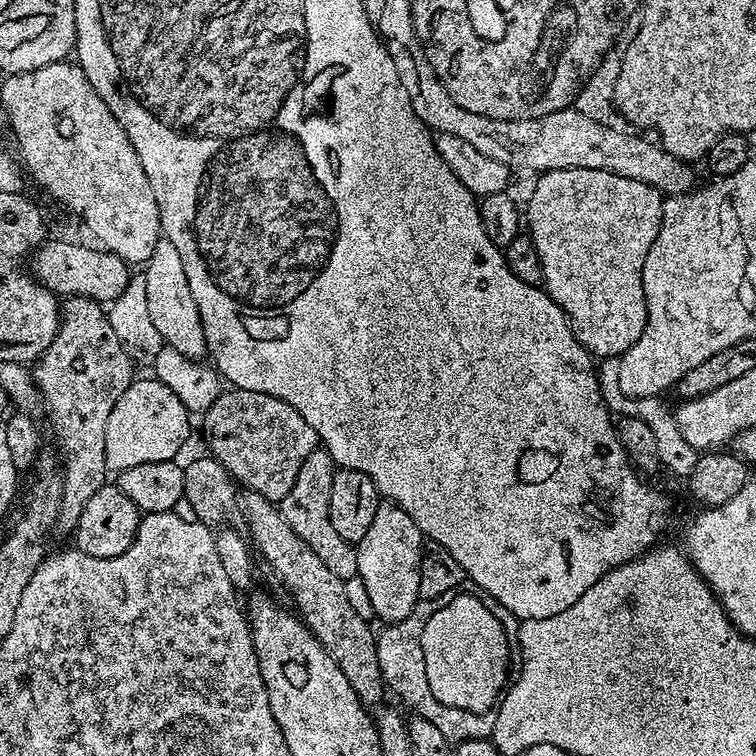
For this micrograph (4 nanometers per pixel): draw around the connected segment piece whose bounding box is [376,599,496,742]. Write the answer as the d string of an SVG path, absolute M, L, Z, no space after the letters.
M422 600L414 606L414 610L410 614L406 614L406 618L402 618L402 622L394 622L393 624L381 627L376 637L376 645L378 646L378 666L382 670L382 678L386 685L387 691L392 692L405 704L405 709L413 708L411 711L417 716L426 718L426 722L434 722L434 726L438 726L438 730L442 730L442 734L446 734L446 738L450 742L459 742L462 740L487 740L494 730L494 722L496 721L495 711L484 713L471 713L470 710L454 709L452 706L443 705L434 698L434 693L430 690L429 679L426 676L426 659L422 650L422 634L426 629L427 620L431 618L437 609L435 603Z

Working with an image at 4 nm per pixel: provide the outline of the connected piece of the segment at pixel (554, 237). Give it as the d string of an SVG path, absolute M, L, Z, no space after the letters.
M549 170L535 180L528 208L526 204L526 232L538 246L538 258L542 258L542 287L564 311L576 341L587 352L596 358L621 357L642 338L646 326L642 266L660 229L665 197L646 182L634 182L634 178L622 178L606 170Z

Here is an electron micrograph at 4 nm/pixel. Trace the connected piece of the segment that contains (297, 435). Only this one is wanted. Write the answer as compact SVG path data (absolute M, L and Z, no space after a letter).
M229 387L217 398L208 412L203 413L204 428L208 431L208 444L211 455L229 472L235 481L238 481L250 492L262 494L267 500L278 502L290 494L290 486L294 486L294 478L298 478L298 469L302 462L310 458L310 454L318 441L314 434L314 426L294 410L282 398L274 398L270 394L258 394L254 390L242 390Z

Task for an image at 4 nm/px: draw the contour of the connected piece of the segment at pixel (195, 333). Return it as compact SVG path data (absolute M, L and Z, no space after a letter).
M163 238L157 242L154 254L150 254L148 263L143 265L142 275L146 282L146 306L165 345L178 350L188 359L199 361L207 353L208 343L202 330L198 304L194 302L194 294L190 294L190 282L186 282L186 269L182 266L182 258L174 242Z

